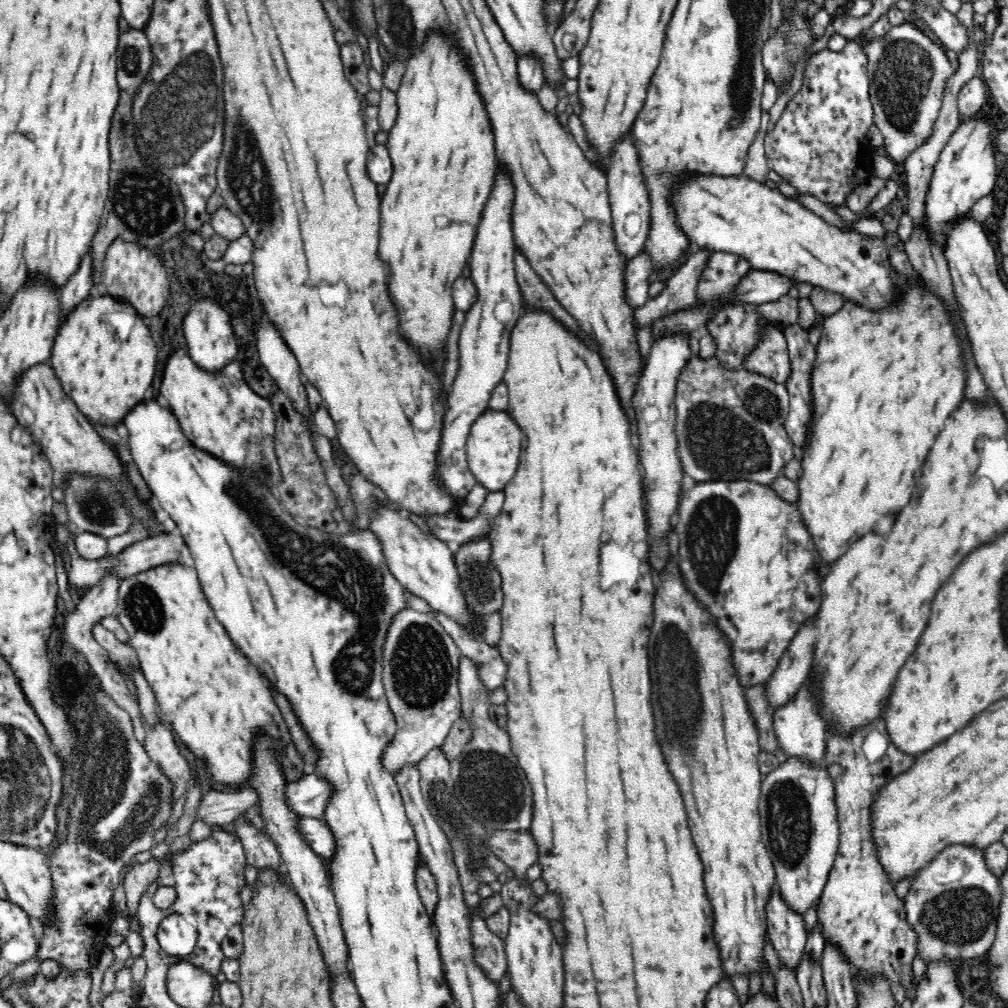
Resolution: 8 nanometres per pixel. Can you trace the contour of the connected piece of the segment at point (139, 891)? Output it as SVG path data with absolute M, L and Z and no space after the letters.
M150 860L144 864L138 864L128 872L123 882L123 888L127 898L127 910L134 917L140 904L141 896L147 888L158 878L160 862Z

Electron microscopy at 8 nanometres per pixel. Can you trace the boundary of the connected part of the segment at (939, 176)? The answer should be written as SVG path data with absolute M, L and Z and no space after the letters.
M976 117L962 118L960 126L954 134L951 134L949 141L942 149L928 184L924 202L926 226L915 226L913 218L904 213L896 229L901 240L900 245L904 246L918 227L924 227L926 235L932 237L930 241L934 241L942 252L946 251L949 230L960 219L970 215L971 208L977 200L991 194L996 181L995 153L992 149L992 136L990 136L990 120Z

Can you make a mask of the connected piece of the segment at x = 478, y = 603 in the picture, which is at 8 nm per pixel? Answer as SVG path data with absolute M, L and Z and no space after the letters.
M486 532L474 540L468 540L464 544L455 545L452 548L452 560L456 563L456 571L460 575L458 587L462 591L462 597L466 601L466 607L472 613L472 626L460 624L462 629L472 637L481 639L485 632L485 622L491 614L501 612L504 602L504 591L502 588L502 577L492 560L492 532Z

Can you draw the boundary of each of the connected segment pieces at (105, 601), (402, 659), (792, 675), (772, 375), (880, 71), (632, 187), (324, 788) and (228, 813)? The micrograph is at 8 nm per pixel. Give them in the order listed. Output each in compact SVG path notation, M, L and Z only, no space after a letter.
M110 575L104 577L95 587L92 587L84 597L77 601L76 608L72 612L67 611L67 615L63 618L63 628L60 636L62 645L78 651L83 654L86 660L89 662L90 668L93 670L93 674L99 678L100 685L103 689L130 714L132 722L134 723L134 731L136 731L136 738L140 743L144 744L146 731L143 728L142 721L140 721L139 703L132 699L132 695L128 690L128 684L126 679L122 677L118 666L110 660L108 651L94 638L92 629L96 623L100 623L103 618L114 616L117 602L118 602L118 590L120 579Z
M407 606L394 614L382 648L385 695L397 722L394 740L384 752L384 767L388 769L388 773L394 774L405 765L417 765L430 750L442 747L452 726L455 726L455 722L460 719L458 672L461 657L461 650L456 646L453 638L429 613Z
M816 616L807 619L780 657L776 670L764 688L766 701L774 711L793 701L808 679L812 664L812 644L816 638Z
M765 325L758 330L758 335L760 335L760 338L758 338L756 346L750 350L748 356L744 356L743 368L750 373L765 376L776 384L786 383L789 378L788 374L790 374L790 359L788 359L788 345L782 329L777 325Z
M908 21L893 25L884 36L864 39L863 32L860 32L852 41L861 46L861 50L867 57L869 93L874 111L873 122L884 138L881 151L895 163L903 164L914 150L920 144L924 144L924 140L930 136L941 110L947 82L957 70L950 63L947 53L924 34L924 30Z
M632 132L626 135L616 146L611 154L611 161L607 170L607 189L609 194L610 209L612 209L612 231L619 254L630 262L640 256L644 240L648 237L650 228L650 201L648 189L644 183L644 175L638 163L638 151L632 144Z
M309 770L300 780L287 784L284 795L288 807L299 817L317 819L322 818L332 790L328 781L318 779Z
M249 784L234 794L212 790L201 799L196 818L206 824L231 828L240 816L254 814L260 808L260 795Z

